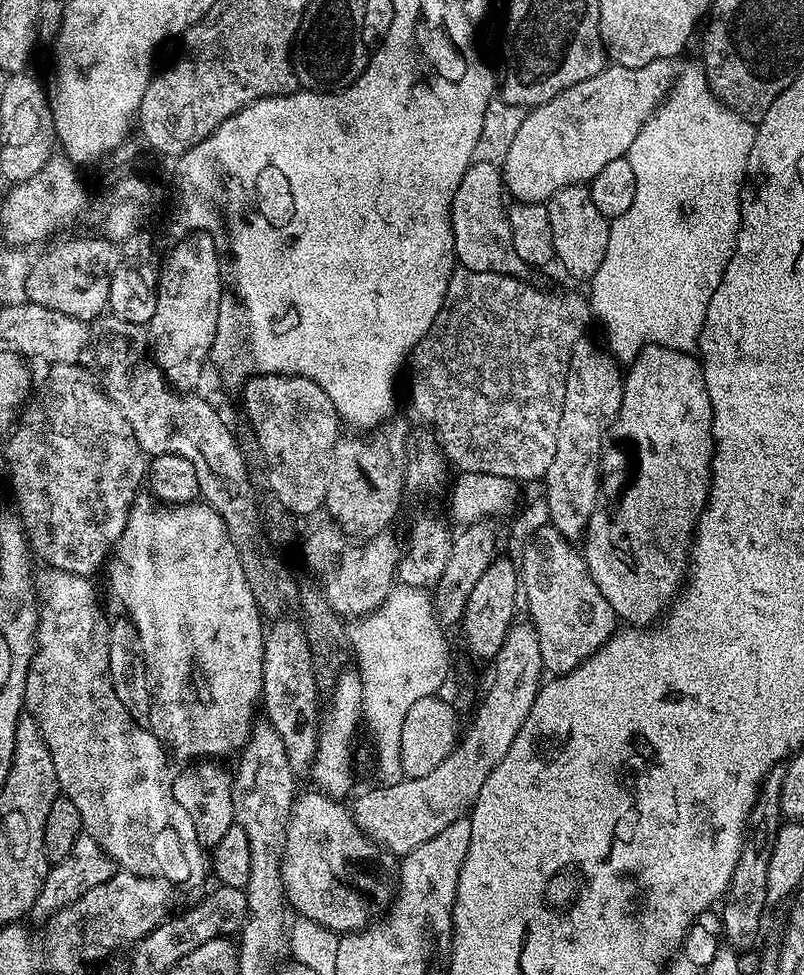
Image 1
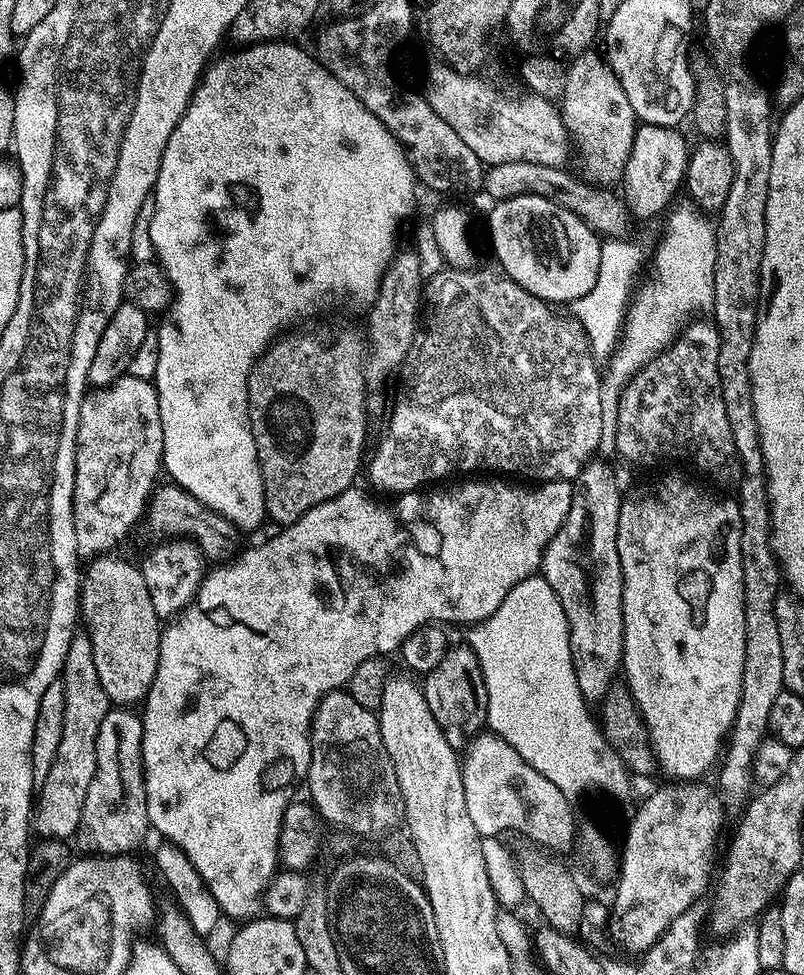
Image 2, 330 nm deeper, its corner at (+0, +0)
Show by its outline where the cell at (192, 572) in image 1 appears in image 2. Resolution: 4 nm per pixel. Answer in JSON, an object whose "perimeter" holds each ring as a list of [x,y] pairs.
{"perimeter":[[[464,478],[461,484],[452,484],[449,488],[444,488],[441,492],[428,492],[432,490],[417,490],[415,492],[406,492],[395,497],[396,500],[392,505],[379,504],[376,500],[371,500],[364,492],[359,492],[359,487],[353,486],[345,490],[342,494],[338,494],[334,498],[330,498],[326,502],[322,502],[318,506],[314,506],[310,510],[306,510],[306,514],[302,514],[302,518],[298,518],[294,523],[281,527],[277,536],[269,538],[265,544],[260,544],[257,548],[248,548],[241,556],[233,555],[227,562],[220,562],[215,565],[216,569],[209,571],[205,575],[204,581],[201,582],[200,588],[196,591],[196,596],[177,615],[169,619],[163,625],[160,633],[160,653],[158,654],[158,670],[154,674],[154,680],[150,686],[147,696],[142,701],[142,719],[144,722],[144,733],[142,734],[142,742],[140,749],[142,750],[142,762],[144,763],[144,785],[146,786],[146,806],[148,807],[148,822],[153,829],[156,828],[161,832],[163,839],[169,844],[176,844],[186,854],[186,858],[190,858],[190,862],[198,874],[204,880],[204,885],[210,890],[210,894],[218,902],[221,913],[225,917],[228,916],[244,916],[240,918],[248,918],[253,915],[252,912],[258,908],[258,899],[260,893],[272,881],[273,876],[278,871],[278,857],[280,855],[280,823],[284,817],[284,811],[288,808],[290,801],[293,799],[292,791],[295,790],[295,780],[303,781],[308,774],[310,766],[310,758],[312,757],[312,719],[316,713],[316,708],[320,704],[320,697],[327,692],[334,692],[343,689],[348,683],[349,677],[352,676],[354,670],[358,670],[358,666],[362,666],[362,662],[366,662],[371,656],[380,656],[388,654],[384,652],[395,653],[400,645],[404,643],[406,637],[411,632],[417,632],[422,625],[429,622],[439,622],[441,625],[448,624],[464,624],[463,626],[471,626],[479,624],[481,620],[490,618],[503,599],[510,594],[514,586],[518,586],[520,582],[533,575],[541,567],[544,550],[548,543],[554,538],[554,534],[558,534],[558,530],[562,526],[562,522],[566,522],[566,514],[570,514],[570,502],[572,501],[573,481],[570,480],[545,480],[539,486],[525,486],[520,484],[507,484],[504,478],[484,478],[488,480],[472,480],[476,478]]]}

